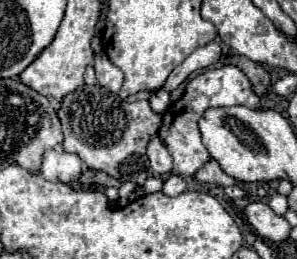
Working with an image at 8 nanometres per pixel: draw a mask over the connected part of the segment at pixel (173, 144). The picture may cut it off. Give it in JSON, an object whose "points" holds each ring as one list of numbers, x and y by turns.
{"points":[[226,64,220,68,208,68,206,72,194,76,186,84,184,96,178,102,170,104,168,110,162,114,162,126,158,130,160,140,164,142,164,146,168,148,170,156,174,160,172,174,192,178,196,174,196,170,200,170,208,160,212,160,206,146,200,140,198,120,204,116,204,112,208,108,220,108,220,106,228,108,228,106,236,106,236,104,242,104,252,110,260,110,260,98,254,92,250,92,250,80,234,64]]}

